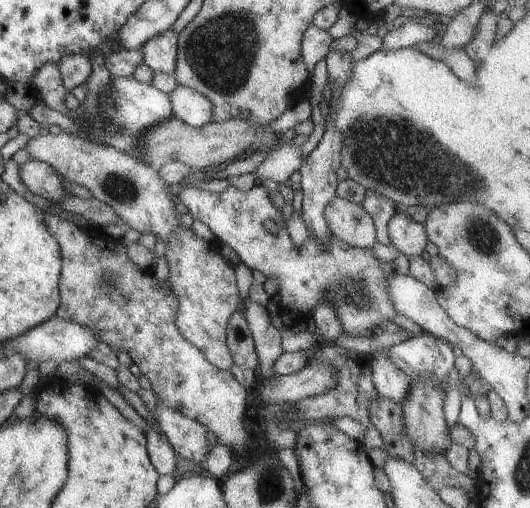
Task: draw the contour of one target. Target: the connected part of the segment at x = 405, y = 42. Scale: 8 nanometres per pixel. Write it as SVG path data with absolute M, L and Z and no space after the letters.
M411 18L392 32L389 30L383 39L381 49L395 51L395 49L403 49L404 47L415 47L421 41L433 40L435 35L436 29L433 26L425 25L425 23L417 21L417 18Z

